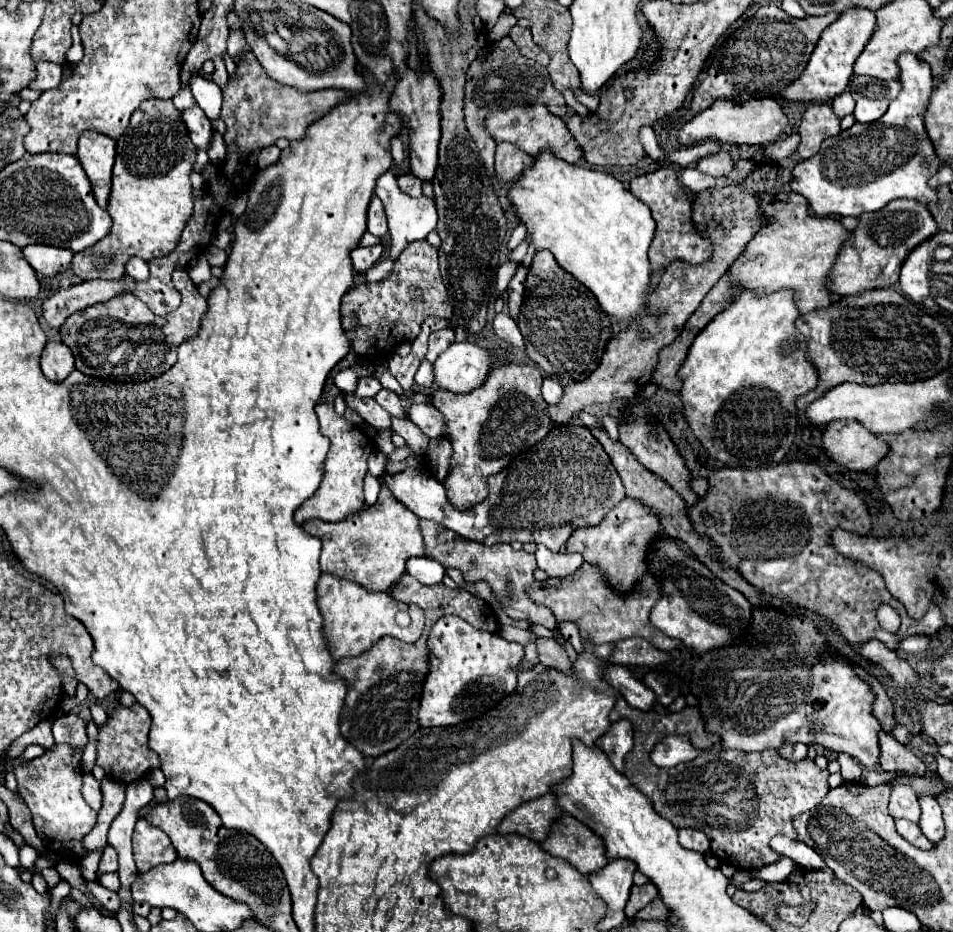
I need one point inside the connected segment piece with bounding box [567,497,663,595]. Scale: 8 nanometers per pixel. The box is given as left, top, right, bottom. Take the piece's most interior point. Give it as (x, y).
(618, 545)

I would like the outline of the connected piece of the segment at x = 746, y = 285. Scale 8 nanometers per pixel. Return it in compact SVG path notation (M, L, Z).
M781 187L775 193L761 193L759 213L767 223L763 223L761 231L751 237L743 253L731 263L727 271L733 287L751 291L755 295L791 289L795 291L795 305L799 307L801 315L827 307L831 303L831 295L823 283L837 259L841 245L849 237L849 229L845 229L835 219L807 215L807 201L787 187Z

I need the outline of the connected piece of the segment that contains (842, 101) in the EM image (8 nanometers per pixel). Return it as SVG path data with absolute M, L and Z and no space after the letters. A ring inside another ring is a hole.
M845 91L845 93L837 95L837 97L831 101L831 107L833 107L835 115L837 115L839 119L843 119L845 115L849 115L849 113L855 109L855 99L851 97L849 91Z

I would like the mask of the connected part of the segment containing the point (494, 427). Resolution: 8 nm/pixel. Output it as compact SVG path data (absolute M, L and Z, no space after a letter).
M503 359L493 365L485 385L477 387L475 391L471 391L467 395L457 395L455 399L449 399L449 393L443 393L443 395L433 393L431 395L431 403L435 405L437 411L441 411L441 415L445 417L445 423L447 423L441 437L445 437L453 447L453 455L449 459L449 473L443 481L443 485L447 489L447 499L453 507L465 511L465 509L473 507L475 503L483 501L489 493L487 477L499 473L503 467L509 465L509 461L513 457L517 457L521 451L533 447L537 441L541 441L551 431L547 403L541 397L541 383L543 383L543 375L541 375L539 367L515 365L515 363Z

